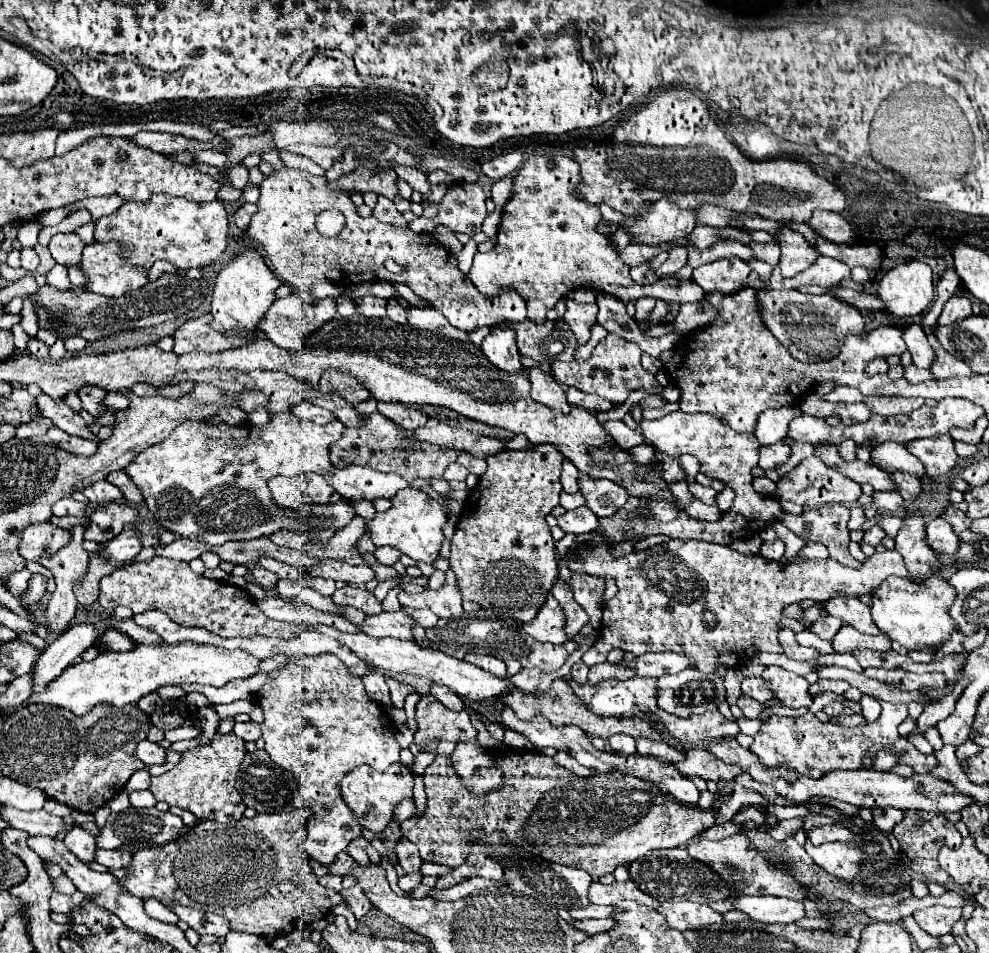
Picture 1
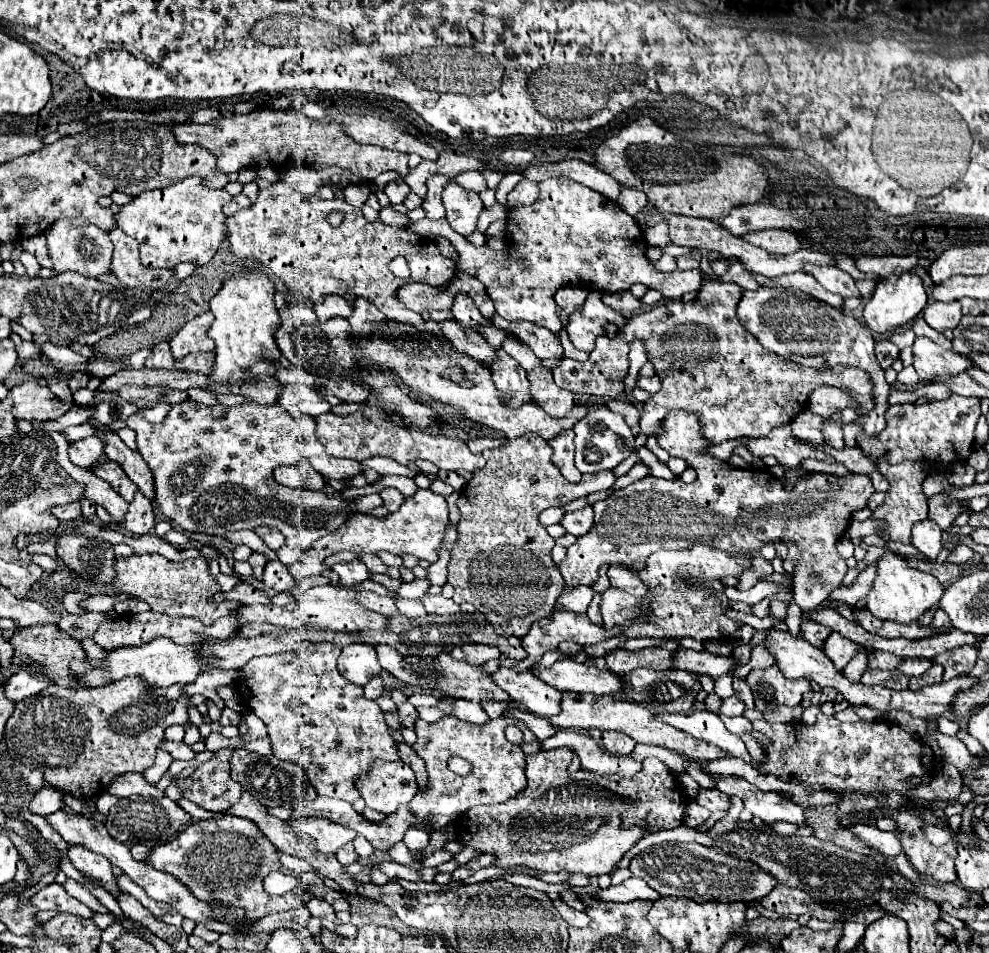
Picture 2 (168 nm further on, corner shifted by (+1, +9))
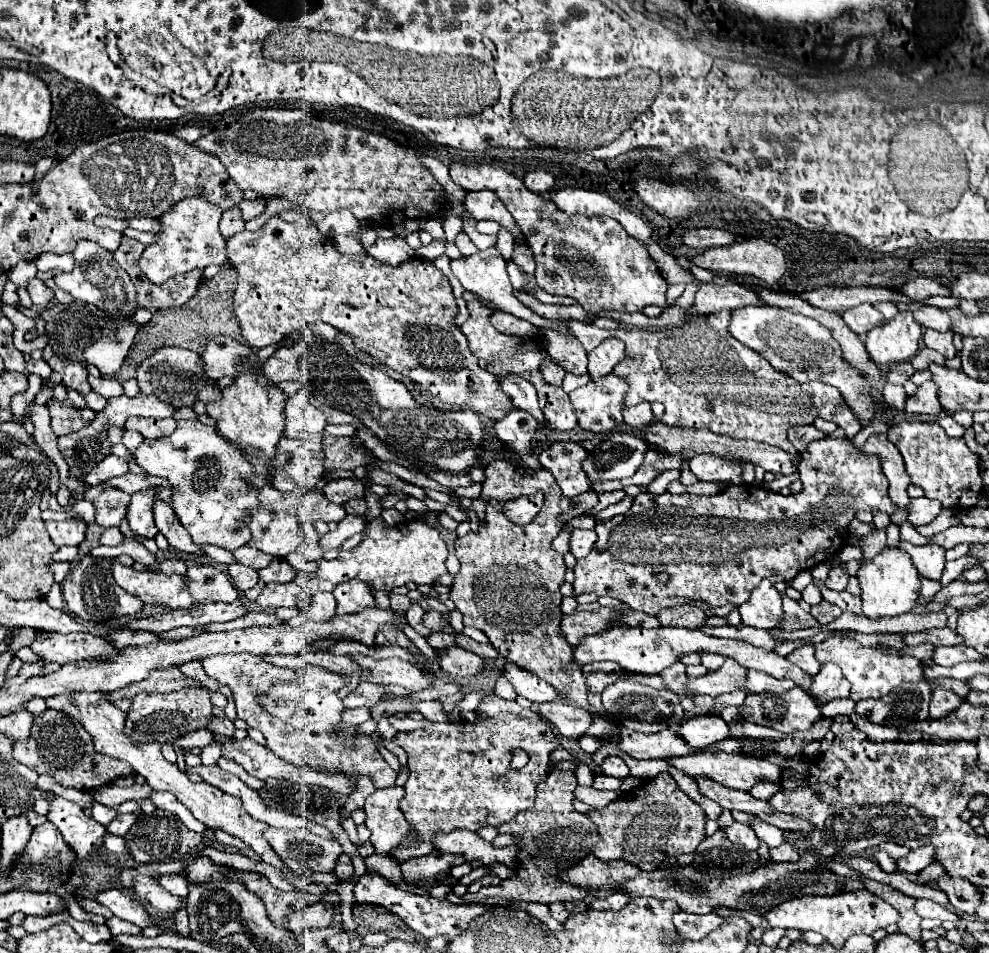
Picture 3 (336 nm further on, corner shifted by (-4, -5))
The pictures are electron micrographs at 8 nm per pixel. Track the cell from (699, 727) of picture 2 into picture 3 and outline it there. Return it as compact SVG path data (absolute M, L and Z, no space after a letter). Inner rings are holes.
M624 727L618 749L632 759L666 759L692 753L692 749L670 729L658 733L638 733Z

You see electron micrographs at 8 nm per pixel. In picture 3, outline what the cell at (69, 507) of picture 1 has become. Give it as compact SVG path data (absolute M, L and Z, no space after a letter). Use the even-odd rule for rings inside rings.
M66 519L66 521L46 521L48 535L56 547L64 545L80 545L84 541L86 523L80 519Z

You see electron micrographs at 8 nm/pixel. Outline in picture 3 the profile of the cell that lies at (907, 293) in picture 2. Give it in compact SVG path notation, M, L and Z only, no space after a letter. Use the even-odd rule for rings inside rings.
M898 313L892 321L884 321L882 327L874 327L866 337L864 345L872 361L878 365L892 365L910 361L920 347L922 327L914 323L912 313Z

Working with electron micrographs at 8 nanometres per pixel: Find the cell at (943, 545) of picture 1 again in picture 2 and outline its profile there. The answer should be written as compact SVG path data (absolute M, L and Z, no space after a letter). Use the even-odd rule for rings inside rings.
M923 519L913 527L913 545L927 557L927 559L937 559L941 551L941 529L935 521Z

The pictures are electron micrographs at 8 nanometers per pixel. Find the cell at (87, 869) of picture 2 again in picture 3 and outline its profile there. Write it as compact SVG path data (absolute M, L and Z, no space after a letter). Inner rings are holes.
M108 889L102 891L100 895L96 895L96 901L102 903L104 907L108 907L116 917L130 921L138 927L150 927L154 925L150 911L144 907L144 903L138 903L136 899L130 899L126 895L122 895L118 889Z

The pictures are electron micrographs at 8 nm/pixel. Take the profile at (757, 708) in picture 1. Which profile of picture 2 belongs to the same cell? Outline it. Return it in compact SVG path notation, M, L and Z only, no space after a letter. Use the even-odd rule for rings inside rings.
M727 697L723 699L723 705L721 705L721 715L729 715L729 717L737 717L737 715L743 715L745 711L745 703L739 701L739 697Z

